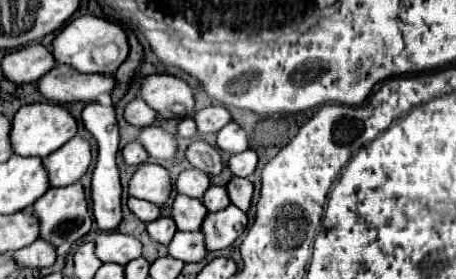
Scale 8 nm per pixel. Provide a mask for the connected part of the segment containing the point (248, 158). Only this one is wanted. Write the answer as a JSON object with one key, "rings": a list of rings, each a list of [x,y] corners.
{"rings":[[[246,150],[246,152],[240,152],[240,154],[230,156],[230,160],[228,160],[228,168],[230,168],[230,172],[232,172],[234,176],[248,178],[248,176],[254,172],[256,162],[258,162],[256,152]]]}

